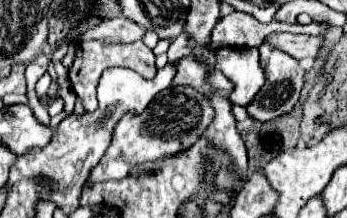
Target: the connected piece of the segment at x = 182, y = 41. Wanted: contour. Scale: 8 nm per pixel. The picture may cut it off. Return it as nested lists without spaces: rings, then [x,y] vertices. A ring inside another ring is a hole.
[[[180,34],[168,48],[168,62],[176,62],[182,56],[190,56],[190,54],[192,54],[192,42],[184,34]]]

